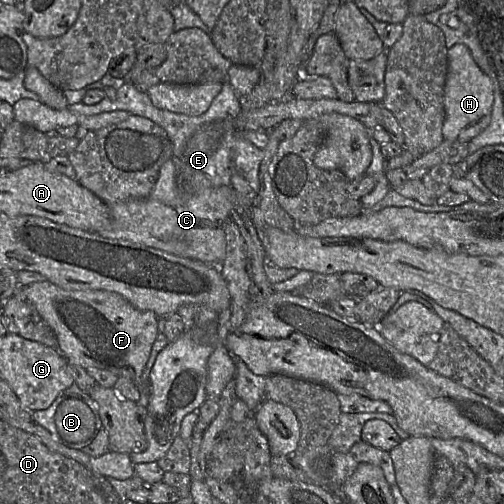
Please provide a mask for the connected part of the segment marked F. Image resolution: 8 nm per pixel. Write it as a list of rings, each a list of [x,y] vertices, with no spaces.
[[[49,281],[19,287],[15,295],[34,305],[55,333],[57,349],[69,363],[99,368],[130,378],[140,391],[142,374],[158,335],[158,316],[131,305],[121,295],[104,290],[73,291]]]

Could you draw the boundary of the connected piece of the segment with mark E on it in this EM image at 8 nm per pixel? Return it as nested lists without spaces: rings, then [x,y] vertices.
[[[124,82],[116,89],[116,99],[104,98],[94,105],[72,104],[68,110],[74,114],[90,116],[112,111],[127,111],[131,115],[143,117],[163,128],[173,145],[171,160],[176,167],[178,186],[186,192],[230,185],[234,173],[240,173],[248,182],[254,194],[259,190],[259,168],[264,150],[255,147],[242,137],[237,130],[235,120],[241,112],[239,96],[227,83],[214,98],[209,109],[199,116],[187,116],[161,110],[155,107],[147,92],[139,91],[131,83]]]

